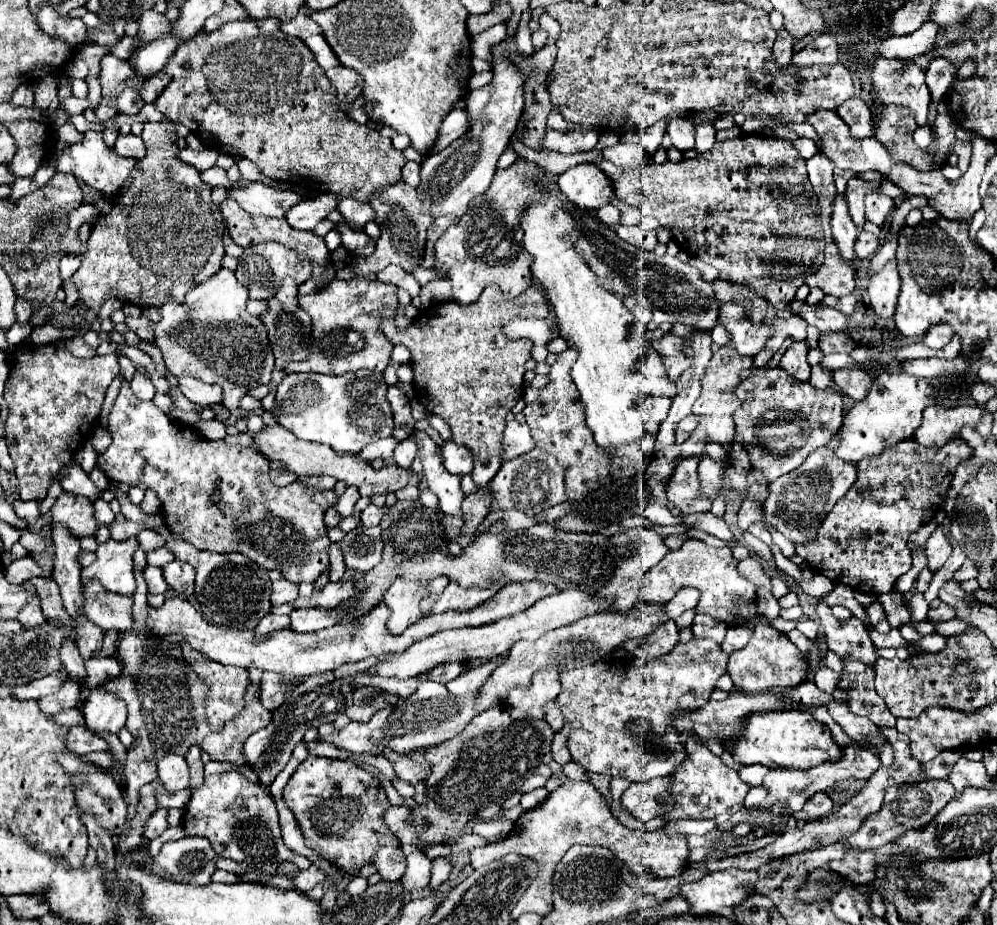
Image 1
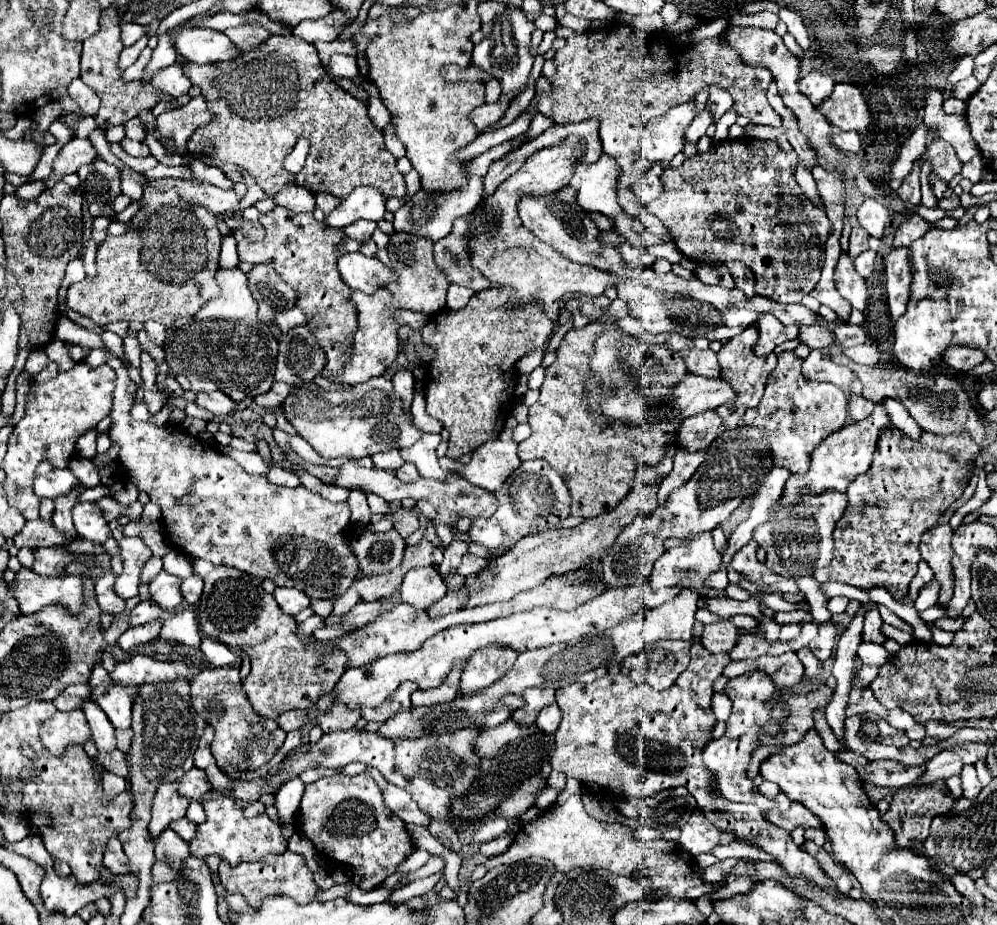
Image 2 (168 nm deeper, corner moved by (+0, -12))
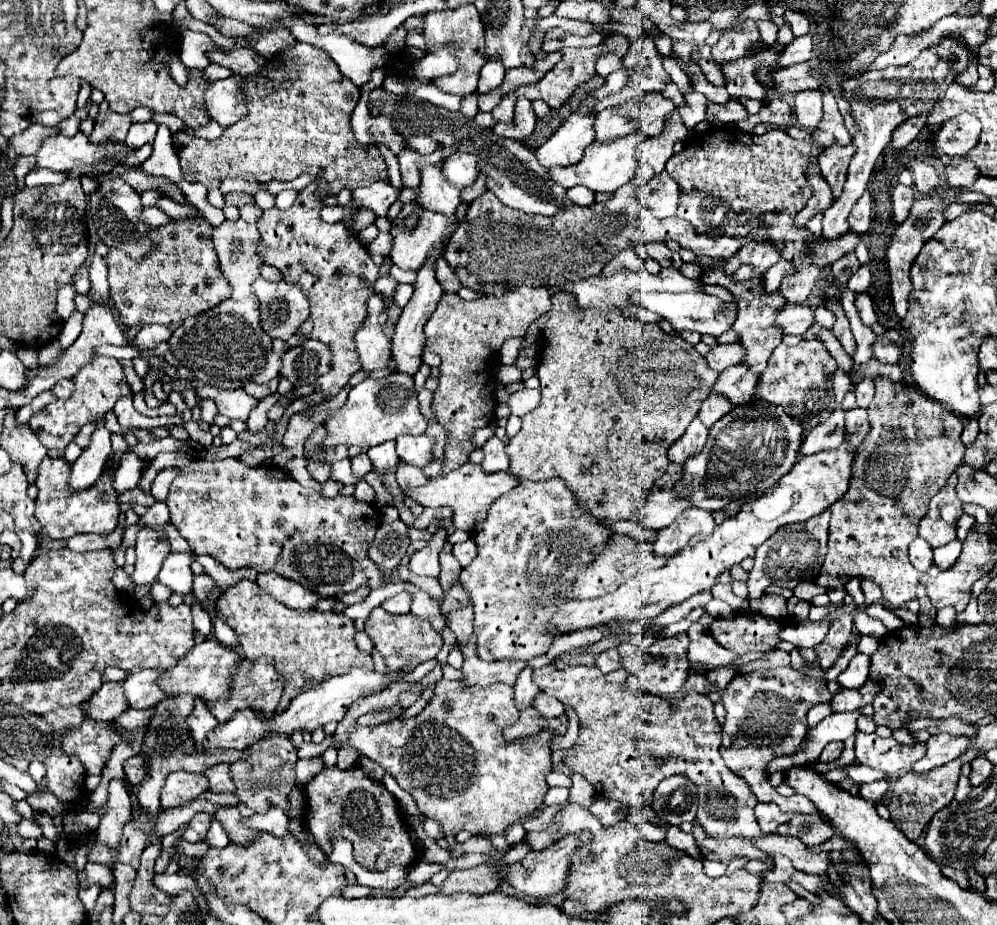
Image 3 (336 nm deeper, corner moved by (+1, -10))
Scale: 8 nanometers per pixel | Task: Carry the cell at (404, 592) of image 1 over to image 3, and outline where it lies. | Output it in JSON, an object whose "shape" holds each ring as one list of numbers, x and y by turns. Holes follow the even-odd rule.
{"shape":[[440,528,432,540,428,542,426,548,414,552,414,556,410,558,410,572,416,576,430,576,430,578,438,578,440,574,440,562,438,562,438,554,442,550,446,542,446,530]]}

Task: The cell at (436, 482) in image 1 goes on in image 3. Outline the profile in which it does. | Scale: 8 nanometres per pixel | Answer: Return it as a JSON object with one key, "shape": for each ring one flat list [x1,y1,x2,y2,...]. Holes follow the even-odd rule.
{"shape":[[426,434,400,436,396,440,396,454,400,456,402,462,408,462,408,464,418,466,418,468,424,468,432,460,434,444,436,444,436,440,426,436]]}

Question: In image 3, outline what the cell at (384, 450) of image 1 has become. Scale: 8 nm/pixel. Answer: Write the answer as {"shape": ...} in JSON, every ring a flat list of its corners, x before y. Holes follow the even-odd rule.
{"shape":[[384,442,380,446,374,446,366,454,372,460,374,470,394,470,400,462,394,450,394,442]]}

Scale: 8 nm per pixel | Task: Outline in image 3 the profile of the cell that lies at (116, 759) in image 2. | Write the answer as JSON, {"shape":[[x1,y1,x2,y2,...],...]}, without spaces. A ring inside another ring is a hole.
{"shape":[[132,756,124,762,124,778,128,784,138,784,146,776,144,772,144,760,140,756]]}

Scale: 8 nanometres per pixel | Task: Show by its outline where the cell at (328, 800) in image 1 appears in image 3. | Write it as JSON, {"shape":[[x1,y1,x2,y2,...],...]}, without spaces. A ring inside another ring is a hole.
{"shape":[[358,766,350,770,324,768,304,786,304,792,310,808,306,824,320,848,332,836,344,836,354,844,354,858,366,870,386,870,392,864,412,866,418,862,420,854,410,842,396,798,384,784,370,780]]}

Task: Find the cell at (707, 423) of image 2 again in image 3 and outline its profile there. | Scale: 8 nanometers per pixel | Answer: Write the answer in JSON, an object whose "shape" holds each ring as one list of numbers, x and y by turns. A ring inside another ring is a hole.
{"shape":[[714,394,714,396,708,396,702,406,700,406,700,412,698,412,698,418,702,420,702,424,706,424,706,428,712,428,722,416,726,416,728,412,732,410,732,404,720,396,720,394]]}

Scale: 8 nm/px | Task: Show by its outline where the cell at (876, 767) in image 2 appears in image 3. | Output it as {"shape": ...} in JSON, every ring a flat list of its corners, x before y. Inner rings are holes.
{"shape":[[936,734,930,736,926,742,926,754,922,760,918,760,912,766,912,772,924,774,932,770,934,766,942,766,954,758,958,758,962,752,966,752,966,746,970,744,970,738,966,736,950,736,950,734]]}

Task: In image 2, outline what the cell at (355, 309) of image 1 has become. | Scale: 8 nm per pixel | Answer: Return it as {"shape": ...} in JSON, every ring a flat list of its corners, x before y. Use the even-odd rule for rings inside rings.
{"shape":[[355,290,351,300,355,302,357,316,359,316,359,328,357,328,355,340,353,340,355,342,355,346,353,346,355,352,347,360,345,370,339,376,339,380,331,380,331,382,337,382,337,384,359,384,359,382,367,382,373,376,381,376,399,354,397,332,395,332,393,320,391,320,393,308,389,308,389,302,391,302,389,290,377,290,371,296]]}

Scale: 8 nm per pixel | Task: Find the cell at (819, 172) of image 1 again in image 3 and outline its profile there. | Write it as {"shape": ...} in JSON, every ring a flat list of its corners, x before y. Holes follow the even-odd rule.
{"shape":[[834,144,832,148,826,148,822,152,820,160,820,168,822,168,822,176,826,178,826,182,832,188,832,196,834,200,842,194,844,182,846,182,846,170,848,170,848,162,854,154,854,146,840,146]]}

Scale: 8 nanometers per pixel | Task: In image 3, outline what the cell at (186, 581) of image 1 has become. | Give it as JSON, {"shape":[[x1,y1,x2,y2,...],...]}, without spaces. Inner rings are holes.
{"shape":[[198,574,194,576,194,588,192,588,192,594,196,596,198,602,204,602,210,594,210,590,216,588,214,586,214,580,208,576,208,574]]}

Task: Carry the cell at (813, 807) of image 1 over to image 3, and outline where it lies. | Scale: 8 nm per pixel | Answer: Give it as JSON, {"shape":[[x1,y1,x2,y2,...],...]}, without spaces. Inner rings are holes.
{"shape":[[758,804,758,806,754,808,754,812,756,812,756,818,758,818,758,822,760,822,760,828,762,828,766,834,776,832,776,828,778,828,782,822,790,820,790,816,784,814,784,812,780,812,776,804]]}

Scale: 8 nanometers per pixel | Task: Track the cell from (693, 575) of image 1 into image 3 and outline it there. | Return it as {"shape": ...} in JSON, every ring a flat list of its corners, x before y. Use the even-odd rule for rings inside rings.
{"shape":[[688,508,686,514,682,514,678,520,674,520,670,526,658,530,658,538,654,542,654,554,670,558,674,552,680,552,696,534,710,534,714,530,716,522,712,514]]}

